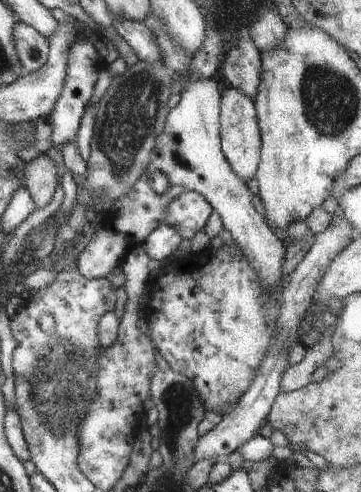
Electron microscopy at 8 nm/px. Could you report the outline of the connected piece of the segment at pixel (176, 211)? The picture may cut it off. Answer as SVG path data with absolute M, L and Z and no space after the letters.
M188 189L168 203L164 219L158 225L174 227L182 239L190 239L207 225L210 213L212 213L211 203L208 203L200 192Z

